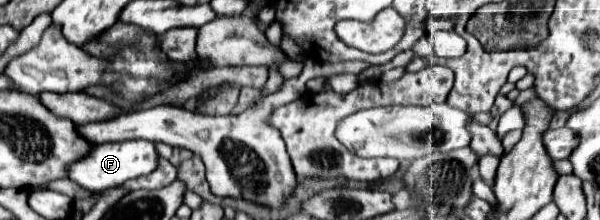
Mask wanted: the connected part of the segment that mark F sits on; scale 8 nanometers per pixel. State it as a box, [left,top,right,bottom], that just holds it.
[67,140,157,192]

